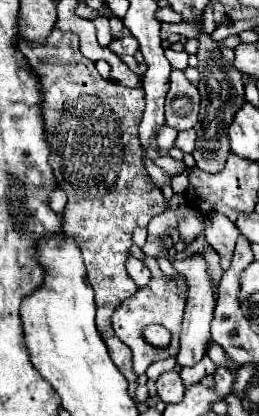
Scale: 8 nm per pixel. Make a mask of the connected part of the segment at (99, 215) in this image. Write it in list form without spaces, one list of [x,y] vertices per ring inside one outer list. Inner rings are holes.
[[[54,25],[44,43],[24,39],[18,41],[18,49],[40,81],[50,167],[58,187],[68,195],[62,229],[68,237],[76,239],[82,249],[88,283],[96,293],[98,333],[106,341],[114,365],[128,379],[128,395],[134,397],[138,377],[132,373],[132,351],[116,337],[110,315],[124,299],[138,291],[124,267],[132,247],[132,231],[136,227],[146,227],[154,215],[176,209],[180,197],[172,197],[170,201],[164,199],[160,187],[152,183],[144,171],[142,147],[138,141],[138,123],[144,113],[142,89],[128,89],[102,79],[94,61],[80,53],[78,35],[70,31],[62,33],[58,25]]]

